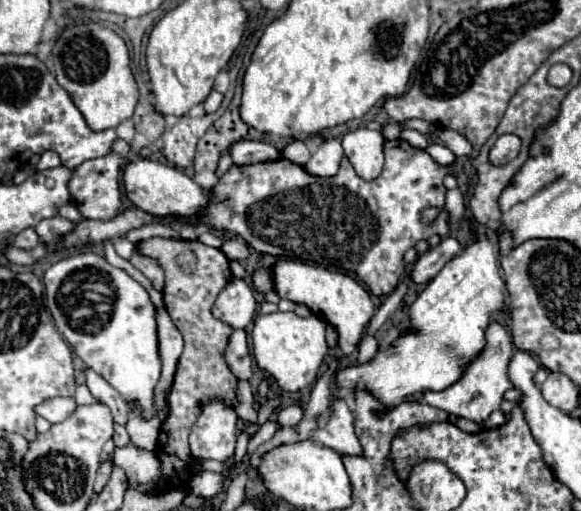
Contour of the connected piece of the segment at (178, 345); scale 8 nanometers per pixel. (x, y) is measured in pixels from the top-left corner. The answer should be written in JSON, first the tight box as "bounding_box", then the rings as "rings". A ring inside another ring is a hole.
{"bounding_box":[156,308,182,410],"rings":[[[158,308],[156,314],[158,322],[158,342],[160,342],[160,356],[164,358],[164,370],[160,378],[160,386],[156,386],[156,410],[160,410],[164,402],[164,390],[170,386],[170,380],[174,378],[178,358],[182,354],[182,334],[174,326],[172,318],[164,308]]]}

